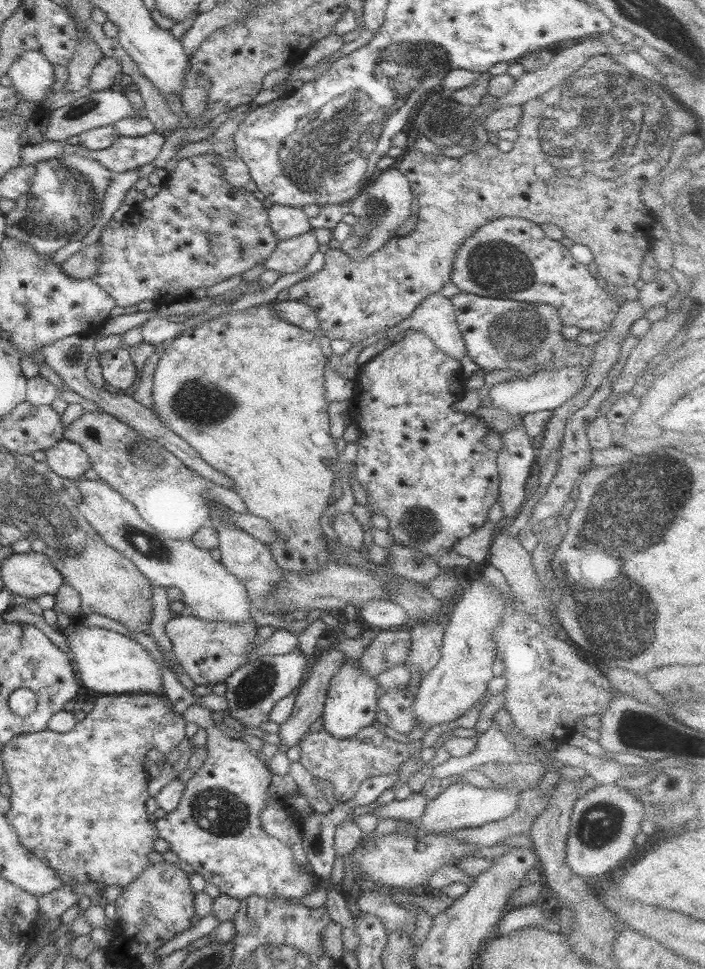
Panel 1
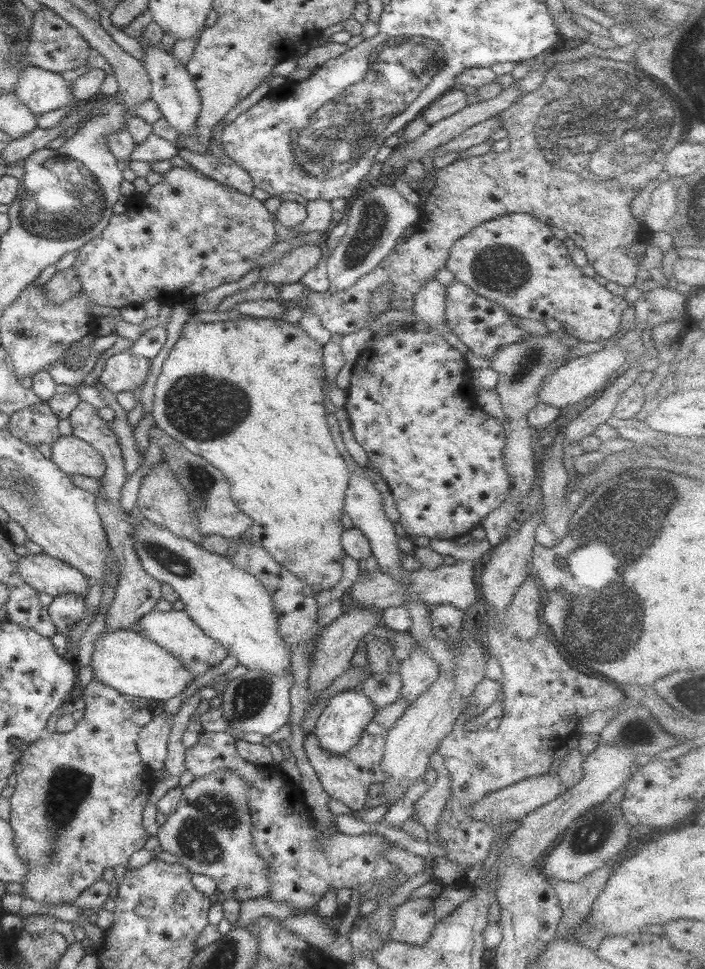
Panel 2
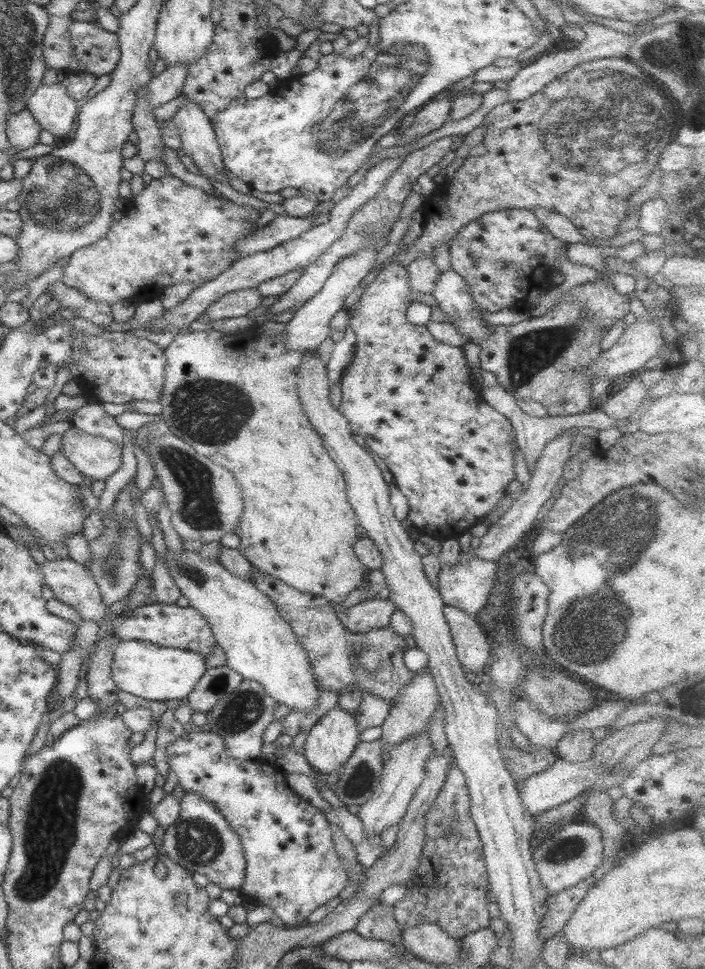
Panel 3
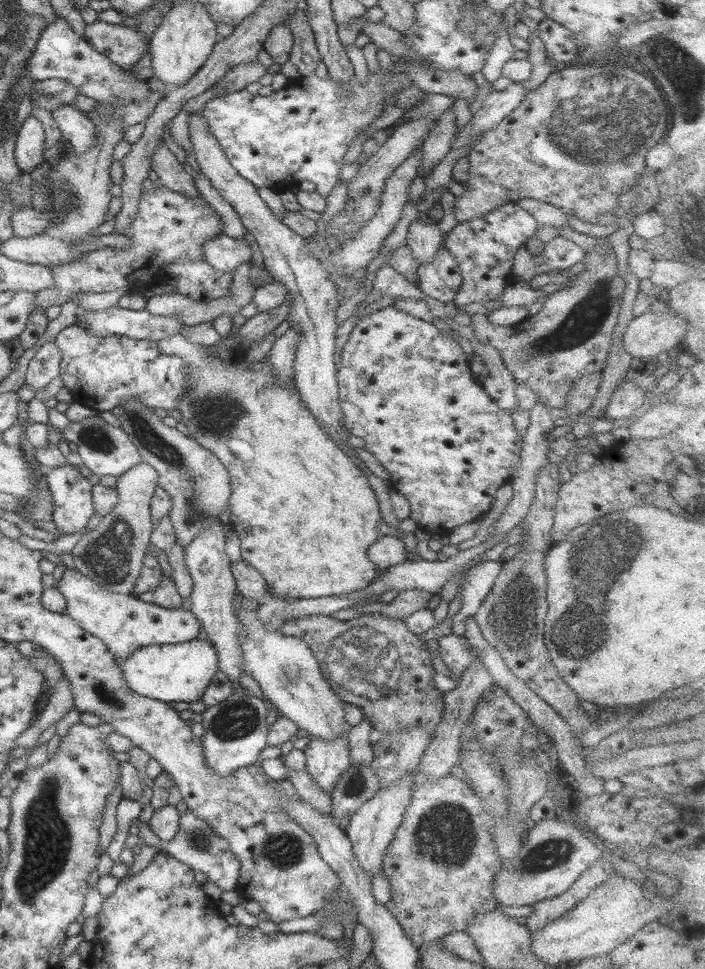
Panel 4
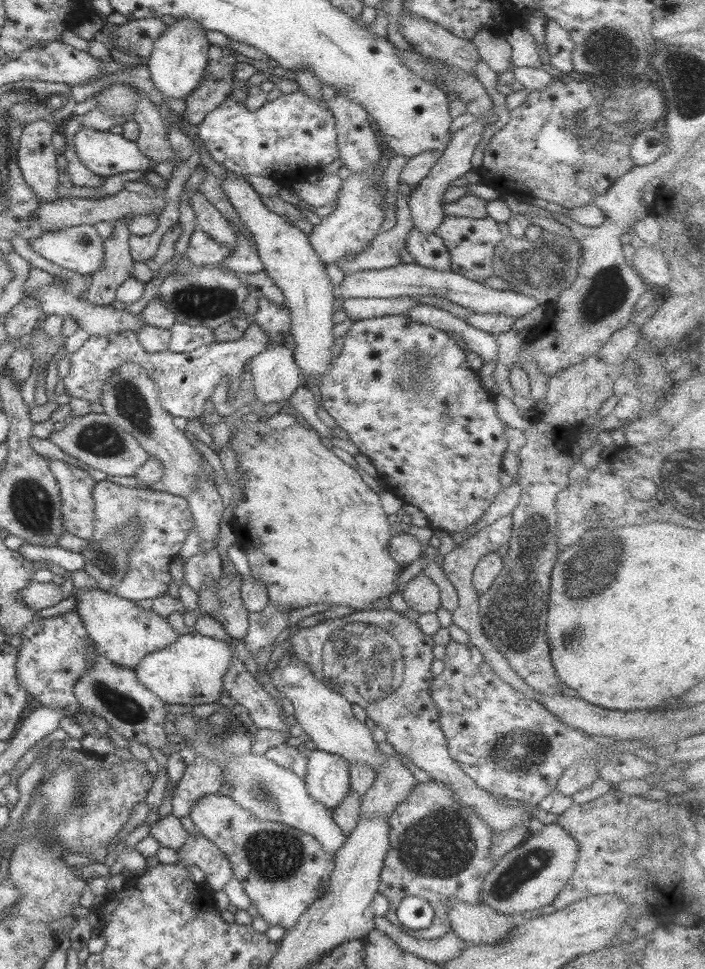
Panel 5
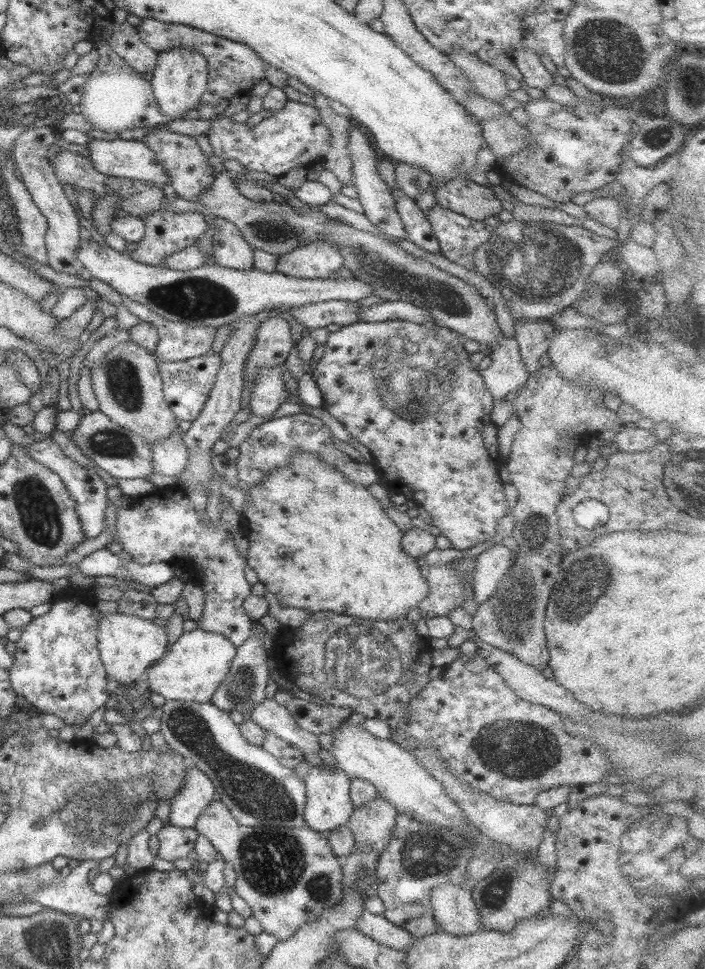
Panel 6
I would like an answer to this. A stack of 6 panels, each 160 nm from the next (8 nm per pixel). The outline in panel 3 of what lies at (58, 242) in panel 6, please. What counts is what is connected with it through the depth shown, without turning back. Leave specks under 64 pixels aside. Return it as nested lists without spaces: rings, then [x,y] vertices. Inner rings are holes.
[[[26,108],[10,114],[7,118],[6,134],[12,147],[26,150],[38,143],[38,135],[42,130],[38,121]]]

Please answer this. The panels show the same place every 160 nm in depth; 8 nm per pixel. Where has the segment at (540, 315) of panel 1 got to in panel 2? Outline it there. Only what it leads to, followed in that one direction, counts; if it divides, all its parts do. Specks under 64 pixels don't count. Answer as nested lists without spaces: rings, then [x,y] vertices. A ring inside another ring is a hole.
[[[457,280],[447,287],[445,320],[448,330],[458,336],[476,356],[489,360],[504,344],[525,340],[529,336],[526,331],[516,325],[503,306],[478,296],[477,292]]]

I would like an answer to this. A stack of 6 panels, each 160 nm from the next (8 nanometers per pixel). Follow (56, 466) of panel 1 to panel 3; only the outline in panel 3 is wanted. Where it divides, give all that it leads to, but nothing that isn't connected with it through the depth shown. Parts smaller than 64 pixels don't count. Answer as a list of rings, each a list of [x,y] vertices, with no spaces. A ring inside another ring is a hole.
[[[75,427],[70,428],[61,440],[61,453],[84,475],[88,476],[92,481],[105,481],[112,476],[122,461],[120,459],[121,450],[124,444],[120,446],[112,441],[108,441],[102,437],[94,437],[82,431],[78,431]]]

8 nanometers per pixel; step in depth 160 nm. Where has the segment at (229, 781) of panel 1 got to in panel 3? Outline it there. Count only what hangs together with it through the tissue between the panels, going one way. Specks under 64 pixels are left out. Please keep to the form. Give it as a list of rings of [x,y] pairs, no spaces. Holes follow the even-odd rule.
[[[185,791],[181,798],[178,818],[166,830],[161,844],[166,856],[190,873],[206,876],[210,883],[223,890],[242,889],[246,877],[246,860],[242,852],[242,841],[235,830],[217,810],[214,803],[198,793]]]

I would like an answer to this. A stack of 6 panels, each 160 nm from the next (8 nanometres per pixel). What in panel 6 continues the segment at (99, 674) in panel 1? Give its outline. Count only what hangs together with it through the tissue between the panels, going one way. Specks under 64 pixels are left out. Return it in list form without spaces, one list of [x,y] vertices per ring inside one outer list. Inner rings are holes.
[[[201,628],[192,631],[184,631],[182,636],[169,647],[164,658],[155,661],[155,664],[147,668],[147,672],[142,680],[141,687],[148,687],[151,692],[156,692],[164,696],[165,700],[190,701],[190,702],[210,702],[222,681],[232,668],[237,647],[216,632],[206,632]]]

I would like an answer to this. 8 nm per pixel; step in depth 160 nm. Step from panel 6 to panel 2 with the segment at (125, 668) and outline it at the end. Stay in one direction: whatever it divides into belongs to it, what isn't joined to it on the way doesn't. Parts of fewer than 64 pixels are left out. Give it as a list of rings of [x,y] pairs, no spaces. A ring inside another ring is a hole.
[[[44,553],[20,557],[17,573],[34,590],[53,597],[76,593],[85,599],[90,588],[86,577],[77,568]],[[154,608],[141,618],[141,626],[144,629],[144,633],[141,635],[176,656],[183,665],[189,666],[189,671],[194,679],[196,676],[203,676],[213,667],[220,666],[220,662],[229,655],[226,648],[222,648],[222,645],[212,640],[210,636],[206,636],[206,633],[197,624],[194,624],[184,609],[160,611],[158,608]]]

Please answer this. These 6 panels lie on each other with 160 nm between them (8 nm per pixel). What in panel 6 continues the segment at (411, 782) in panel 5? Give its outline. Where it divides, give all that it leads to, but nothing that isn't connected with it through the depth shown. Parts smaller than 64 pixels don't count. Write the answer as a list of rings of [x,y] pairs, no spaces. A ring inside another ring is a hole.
[[[376,795],[372,802],[363,804],[361,808],[353,808],[347,825],[350,827],[352,836],[354,836],[355,846],[352,854],[341,859],[343,892],[346,894],[352,892],[365,901],[369,898],[368,892],[370,892],[371,886],[378,884],[378,877],[376,877],[378,858],[392,838],[397,815],[396,807],[380,795]]]

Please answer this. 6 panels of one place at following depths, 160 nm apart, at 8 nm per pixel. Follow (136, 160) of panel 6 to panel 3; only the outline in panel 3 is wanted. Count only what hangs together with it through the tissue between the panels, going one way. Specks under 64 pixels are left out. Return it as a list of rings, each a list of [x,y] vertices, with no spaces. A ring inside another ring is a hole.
[[[64,82],[40,84],[27,99],[27,109],[41,128],[55,137],[69,139],[73,135],[79,113],[78,102],[68,94]]]

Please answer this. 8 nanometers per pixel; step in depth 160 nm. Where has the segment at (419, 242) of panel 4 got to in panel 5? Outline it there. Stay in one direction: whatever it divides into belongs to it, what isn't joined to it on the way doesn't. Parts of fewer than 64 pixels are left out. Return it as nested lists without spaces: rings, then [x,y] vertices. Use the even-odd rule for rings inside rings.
[[[476,117],[476,120],[461,129],[453,130],[451,139],[447,142],[443,155],[438,159],[438,163],[430,170],[430,173],[419,181],[419,185],[414,188],[414,192],[408,197],[408,204],[413,220],[413,228],[426,234],[435,233],[435,230],[443,223],[446,213],[443,211],[441,199],[450,182],[463,177],[466,172],[474,170],[472,167],[472,156],[474,150],[484,134],[484,128],[489,124],[486,117]]]

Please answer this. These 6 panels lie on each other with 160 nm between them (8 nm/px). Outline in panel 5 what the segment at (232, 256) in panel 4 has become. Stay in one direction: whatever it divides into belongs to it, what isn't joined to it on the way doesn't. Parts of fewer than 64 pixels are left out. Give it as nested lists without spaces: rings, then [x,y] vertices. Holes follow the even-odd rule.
[[[196,227],[191,234],[185,254],[185,260],[192,261],[198,267],[208,267],[221,264],[223,259],[231,254],[231,250],[225,244],[214,240],[201,228]]]

